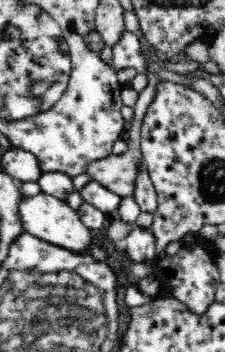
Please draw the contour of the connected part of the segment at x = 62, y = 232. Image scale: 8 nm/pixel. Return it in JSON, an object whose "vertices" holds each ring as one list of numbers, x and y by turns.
{"vertices":[[44,191,35,196,24,197,19,204,19,215,25,232,33,234,46,242,80,253,93,247,90,229,82,223,77,210,72,209,66,201,57,199]]}

